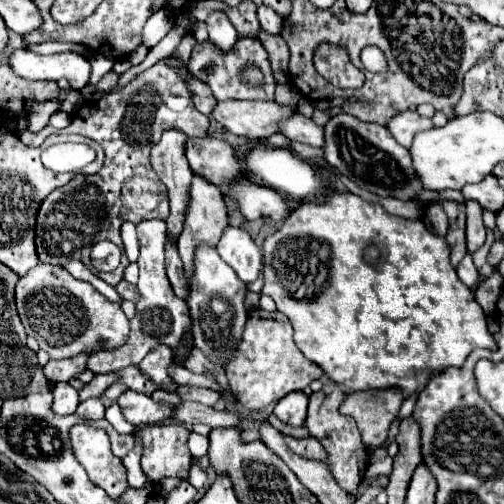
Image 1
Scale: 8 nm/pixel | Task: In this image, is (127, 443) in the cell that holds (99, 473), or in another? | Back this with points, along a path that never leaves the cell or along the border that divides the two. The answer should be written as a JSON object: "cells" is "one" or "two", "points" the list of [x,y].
{"cells":"two","points":[[87,422],[88,425],[93,425],[94,427],[102,428],[107,431],[107,434],[110,438],[112,452],[115,454],[115,456],[121,458]]}

